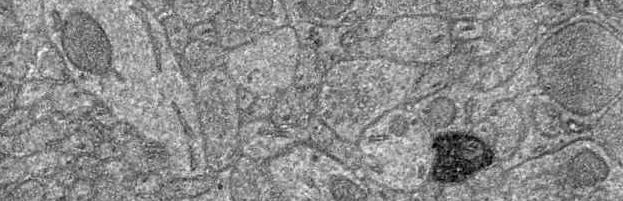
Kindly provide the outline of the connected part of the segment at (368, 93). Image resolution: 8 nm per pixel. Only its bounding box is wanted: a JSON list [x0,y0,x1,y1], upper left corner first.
[313,56,428,144]

